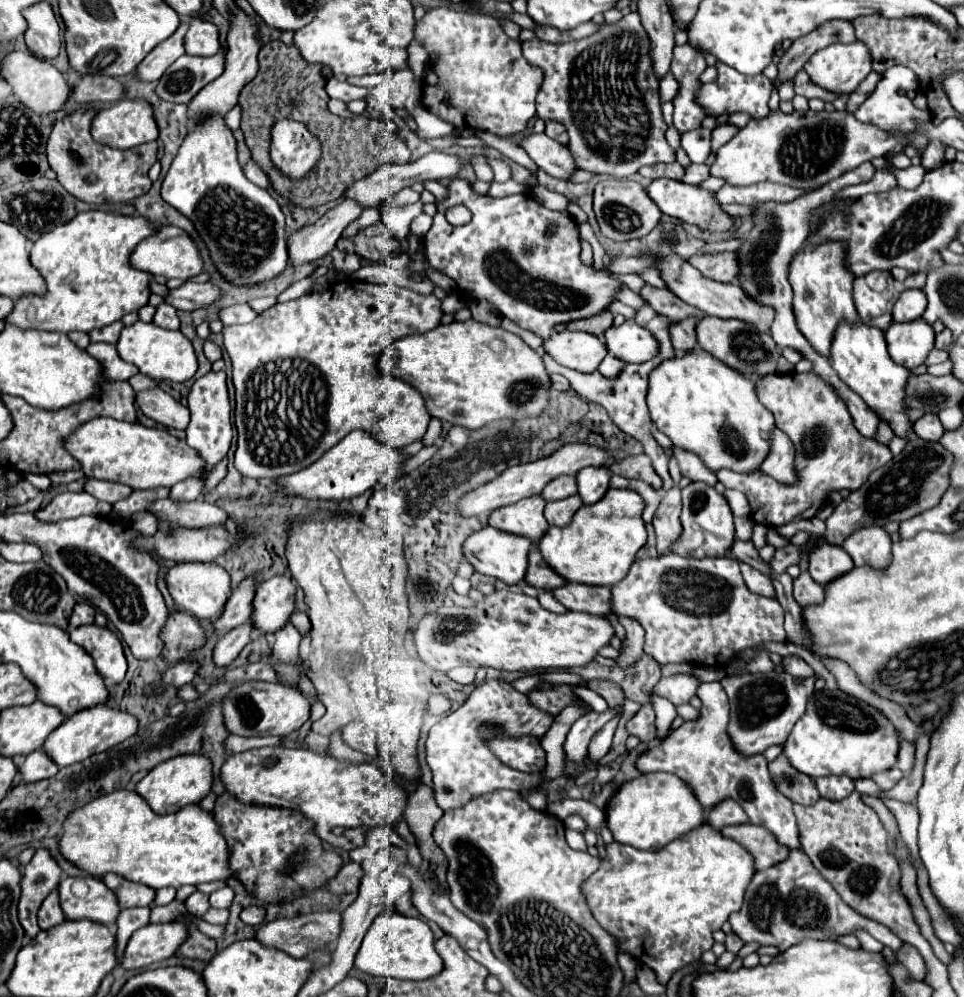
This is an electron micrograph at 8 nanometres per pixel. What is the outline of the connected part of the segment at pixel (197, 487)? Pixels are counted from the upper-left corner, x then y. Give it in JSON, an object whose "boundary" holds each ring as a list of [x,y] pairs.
{"boundary":[[[181,481],[179,485],[171,487],[169,499],[175,503],[189,503],[201,497],[201,489],[203,489],[201,481]]]}

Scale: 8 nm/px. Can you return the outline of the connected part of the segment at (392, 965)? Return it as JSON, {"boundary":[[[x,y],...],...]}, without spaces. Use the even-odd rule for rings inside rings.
{"boundary":[[[383,911],[375,917],[369,931],[363,937],[361,949],[355,957],[355,967],[373,977],[393,977],[421,981],[437,975],[443,967],[439,953],[435,951],[435,937],[423,919],[405,917],[397,911]]]}

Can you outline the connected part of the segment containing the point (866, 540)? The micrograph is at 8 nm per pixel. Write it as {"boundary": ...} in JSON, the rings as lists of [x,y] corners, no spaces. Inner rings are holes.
{"boundary":[[[867,527],[855,531],[841,545],[855,567],[869,565],[873,569],[887,569],[891,561],[891,537],[881,527]]]}

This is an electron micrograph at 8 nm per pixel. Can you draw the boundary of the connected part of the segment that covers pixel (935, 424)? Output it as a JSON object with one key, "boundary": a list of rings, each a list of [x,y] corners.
{"boundary":[[[927,413],[913,423],[913,431],[925,441],[939,441],[939,437],[943,435],[943,425],[935,413]]]}

